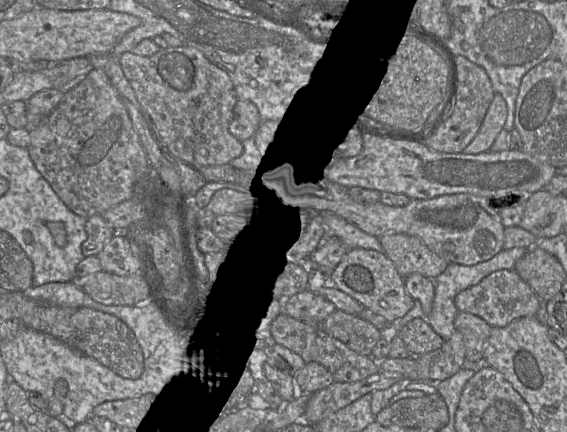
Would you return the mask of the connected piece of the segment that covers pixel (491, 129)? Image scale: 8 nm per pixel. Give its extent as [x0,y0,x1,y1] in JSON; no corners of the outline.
[462,92,506,154]

